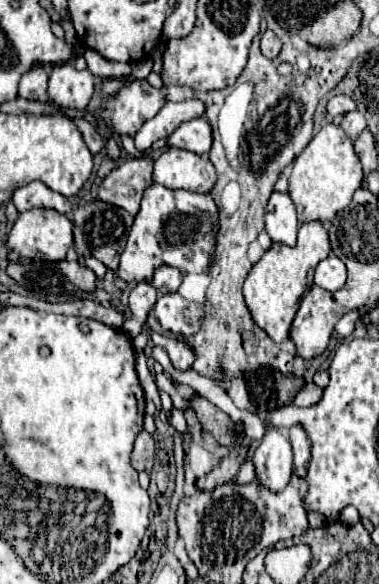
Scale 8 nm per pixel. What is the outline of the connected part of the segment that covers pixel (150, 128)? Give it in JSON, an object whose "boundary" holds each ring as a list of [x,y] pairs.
{"boundary":[[[187,99],[181,103],[165,103],[163,109],[149,121],[141,125],[141,129],[135,133],[135,147],[137,151],[149,149],[157,139],[165,139],[171,135],[179,123],[199,117],[205,111],[205,105],[197,99]]]}

